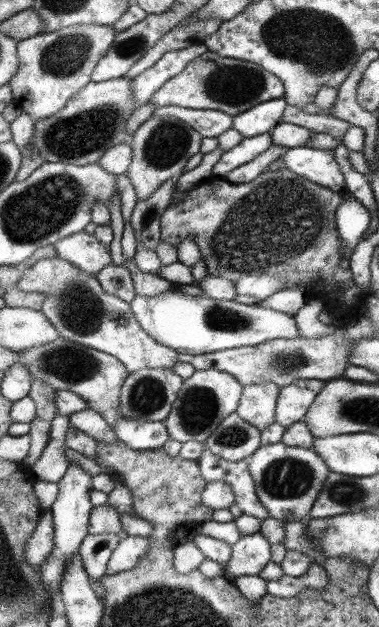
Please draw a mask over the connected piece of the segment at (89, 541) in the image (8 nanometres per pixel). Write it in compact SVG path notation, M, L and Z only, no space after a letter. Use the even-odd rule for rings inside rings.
M87 534L77 549L76 553L80 556L80 562L84 564L84 570L90 580L90 588L94 590L96 597L102 594L100 576L105 574L106 563L122 536L124 534Z

